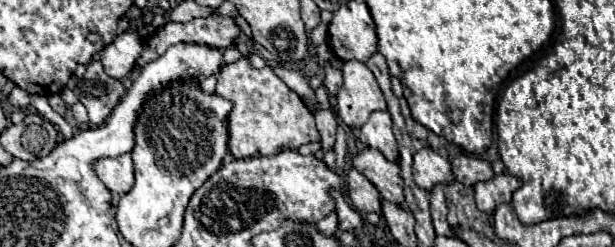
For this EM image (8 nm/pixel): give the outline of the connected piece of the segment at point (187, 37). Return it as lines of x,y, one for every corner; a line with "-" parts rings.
210,16
198,18
190,22
168,22
162,26
154,36
144,40
144,52
138,64
146,64
162,56
172,44
178,42
194,42
194,44
208,44
216,48
228,48
234,38
240,34
238,24
232,18
224,16

